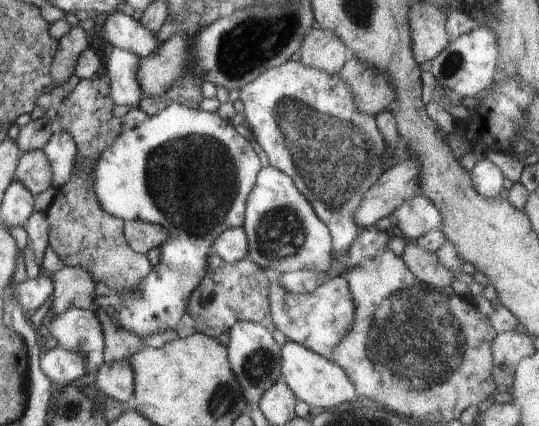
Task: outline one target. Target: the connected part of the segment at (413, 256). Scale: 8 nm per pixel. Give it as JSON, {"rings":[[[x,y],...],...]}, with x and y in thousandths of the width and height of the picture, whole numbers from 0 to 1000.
{"rings":[[[757,566],[744,606],[757,634],[768,643],[768,653],[790,662],[794,671],[822,681],[844,657],[842,641],[816,617],[805,592],[787,587],[766,568]]]}

